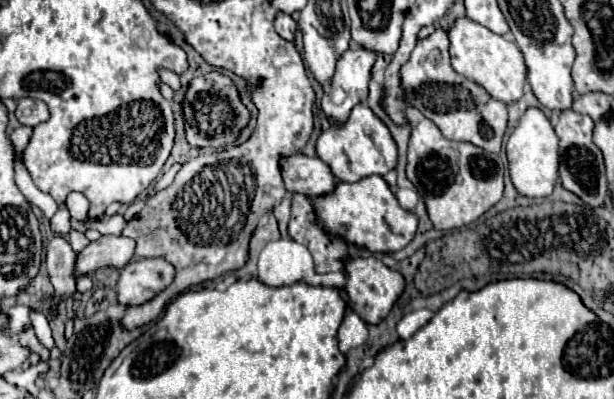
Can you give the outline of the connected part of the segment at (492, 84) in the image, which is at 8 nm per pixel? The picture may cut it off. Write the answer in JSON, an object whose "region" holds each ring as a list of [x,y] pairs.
{"region":[[[462,17],[450,27],[450,55],[452,55],[452,67],[466,79],[482,85],[492,99],[498,99],[502,103],[516,103],[524,95],[526,85],[526,63],[524,55],[518,49],[514,41],[508,41],[506,37],[486,29],[484,25],[478,25],[470,21],[468,17]]]}

